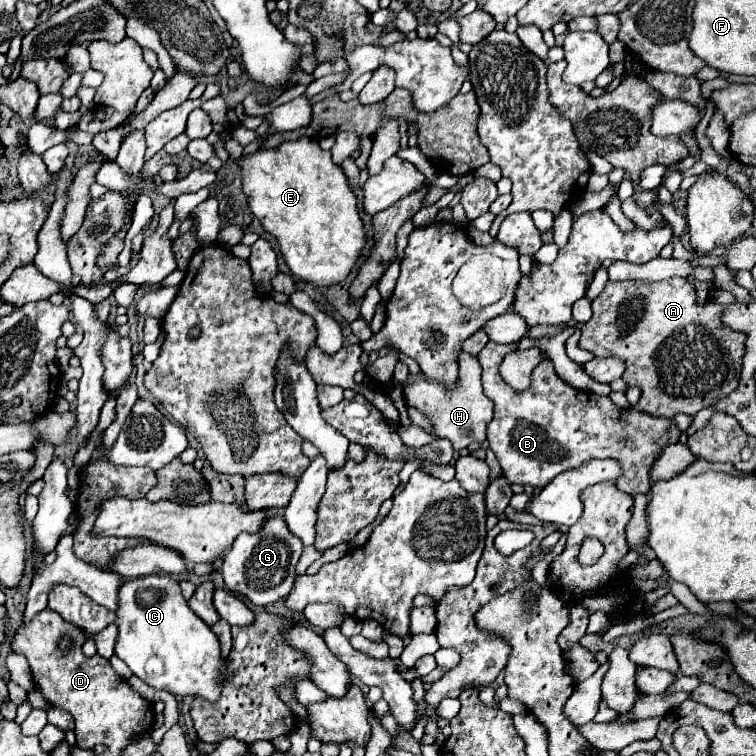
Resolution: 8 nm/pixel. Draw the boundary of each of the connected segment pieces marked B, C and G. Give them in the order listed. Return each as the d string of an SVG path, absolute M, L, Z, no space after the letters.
M489 341L481 349L481 353L477 355L477 359L483 367L481 381L483 381L485 395L493 401L493 421L487 427L487 441L489 441L489 447L493 449L493 453L497 455L507 481L517 483L517 485L545 487L555 475L559 475L571 467L577 467L593 457L599 457L599 459L613 457L623 467L623 477L617 481L619 491L623 491L623 493L645 491L647 493L649 491L649 467L651 467L651 463L659 457L659 453L665 445L677 443L679 433L681 433L671 423L671 419L651 417L651 415L641 413L633 407L617 409L609 397L601 397L601 395L593 395L593 393L587 395L585 391L579 391L579 389L567 385L563 379L559 379L555 369L553 369L553 363L549 359L543 359L537 365L537 369L533 371L531 387L519 395L509 385L505 385L505 381L499 375L499 363L515 347L517 345L499 345L499 343Z
M147 575L139 579L129 579L119 589L119 609L115 625L119 627L119 637L115 643L115 655L123 661L129 661L127 667L141 681L155 689L169 691L173 695L193 695L209 701L217 701L221 695L221 683L225 683L225 663L227 657L221 655L221 647L217 643L215 633L203 619L199 619L181 595L179 583L167 575Z
M273 517L265 523L265 527L251 535L241 533L233 547L229 549L227 557L223 559L221 573L225 579L225 585L231 593L239 593L247 597L253 605L269 605L279 599L285 599L289 591L293 591L293 583L297 579L297 563L303 553L303 543L297 539L289 529L287 523L279 517Z

